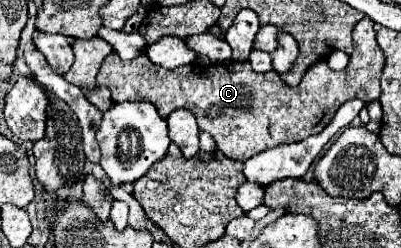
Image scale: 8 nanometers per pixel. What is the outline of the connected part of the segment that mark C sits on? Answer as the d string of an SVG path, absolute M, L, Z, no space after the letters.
M363 18L355 24L355 52L345 70L331 70L325 60L311 66L299 86L287 86L279 72L271 70L259 74L247 60L233 60L229 66L191 64L185 68L165 70L155 66L147 54L125 62L111 52L97 74L97 86L111 90L113 102L151 102L161 118L167 118L173 110L189 110L199 124L201 132L213 136L217 148L233 160L249 160L251 156L281 146L305 140L319 134L333 118L337 108L347 100L359 98L365 104L381 96L381 70L383 52L375 42L375 22Z

